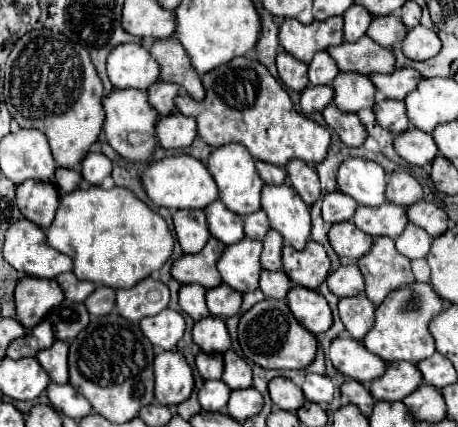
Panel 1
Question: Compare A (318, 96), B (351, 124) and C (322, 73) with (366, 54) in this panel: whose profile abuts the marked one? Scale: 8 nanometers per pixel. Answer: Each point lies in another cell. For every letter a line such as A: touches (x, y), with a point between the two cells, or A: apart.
A: apart
B: apart
C: touches (333, 60)

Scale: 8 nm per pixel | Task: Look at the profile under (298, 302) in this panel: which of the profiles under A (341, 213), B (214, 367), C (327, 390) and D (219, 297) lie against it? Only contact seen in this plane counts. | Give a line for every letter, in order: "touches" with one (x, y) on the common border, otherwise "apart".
A: apart
B: apart
C: apart
D: apart

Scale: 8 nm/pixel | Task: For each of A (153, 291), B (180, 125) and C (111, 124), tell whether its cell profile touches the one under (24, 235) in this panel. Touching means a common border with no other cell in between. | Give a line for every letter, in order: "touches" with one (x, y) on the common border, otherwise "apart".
A: apart
B: apart
C: apart

